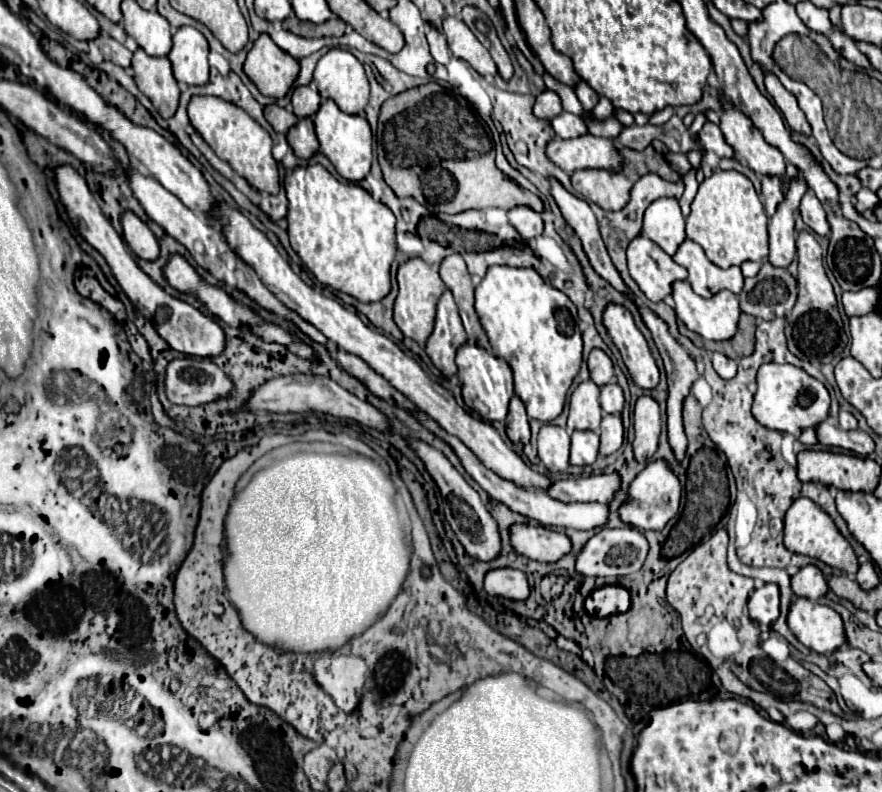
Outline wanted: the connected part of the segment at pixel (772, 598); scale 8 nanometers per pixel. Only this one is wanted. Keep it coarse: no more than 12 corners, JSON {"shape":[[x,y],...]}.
{"shape":[[764,584],[748,600],[750,618],[772,624],[780,616],[776,584]]}

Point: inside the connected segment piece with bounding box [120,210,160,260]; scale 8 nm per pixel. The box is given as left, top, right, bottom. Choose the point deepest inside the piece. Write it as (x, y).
(138, 236)

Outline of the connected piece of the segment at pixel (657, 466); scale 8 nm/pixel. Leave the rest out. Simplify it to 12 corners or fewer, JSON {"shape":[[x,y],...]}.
{"shape":[[666,460],[630,484],[620,518],[662,530],[680,510],[682,486]]}

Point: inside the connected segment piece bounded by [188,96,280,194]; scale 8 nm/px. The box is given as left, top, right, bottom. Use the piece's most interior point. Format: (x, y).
(236, 138)

